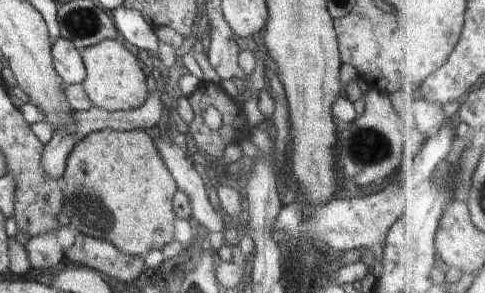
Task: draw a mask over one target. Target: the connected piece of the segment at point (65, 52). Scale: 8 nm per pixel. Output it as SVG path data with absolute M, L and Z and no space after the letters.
M58 37L52 46L53 64L62 81L80 85L86 79L87 71L79 49L70 40Z

